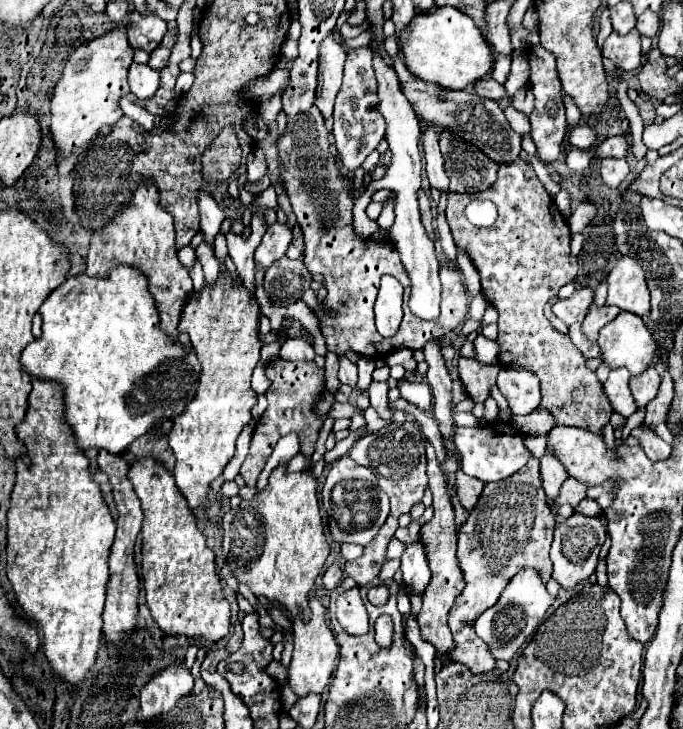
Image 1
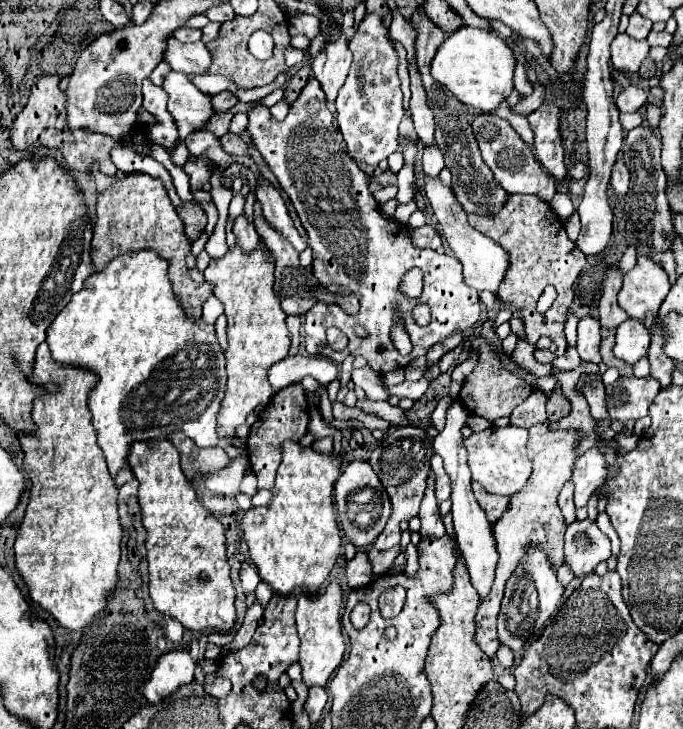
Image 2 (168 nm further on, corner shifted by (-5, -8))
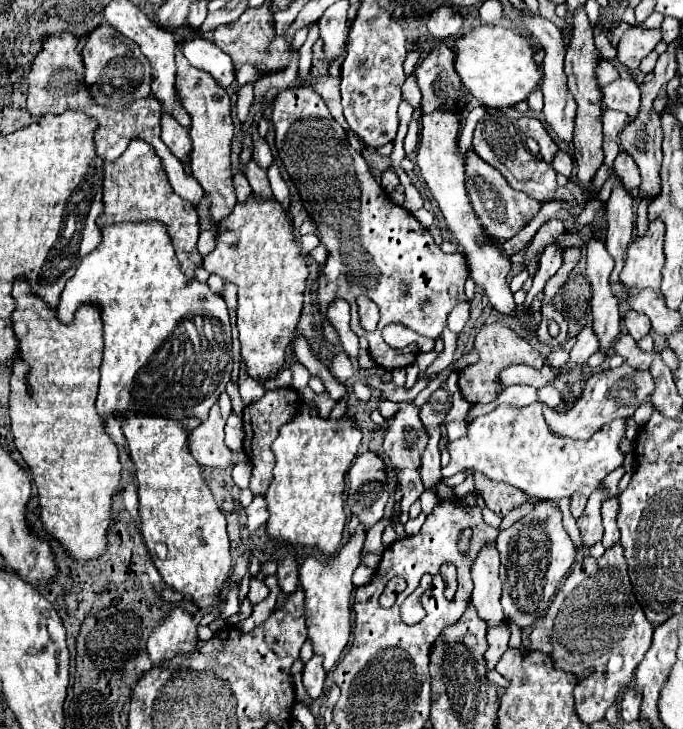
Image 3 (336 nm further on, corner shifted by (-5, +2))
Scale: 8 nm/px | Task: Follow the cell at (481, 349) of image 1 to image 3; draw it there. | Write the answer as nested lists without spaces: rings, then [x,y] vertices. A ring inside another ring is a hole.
[[[548,245],[540,259],[539,269],[533,278],[530,291],[527,294],[525,311],[527,311],[528,302],[532,303],[533,298],[543,290],[546,282],[557,272],[563,263],[561,250],[555,245]]]

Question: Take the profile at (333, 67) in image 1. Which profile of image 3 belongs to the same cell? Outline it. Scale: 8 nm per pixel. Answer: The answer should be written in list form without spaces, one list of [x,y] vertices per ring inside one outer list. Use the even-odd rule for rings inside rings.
[[[337,1],[323,13],[323,17],[317,23],[319,39],[323,41],[323,53],[329,61],[345,55],[347,29],[349,29],[347,9],[349,9],[349,1]]]

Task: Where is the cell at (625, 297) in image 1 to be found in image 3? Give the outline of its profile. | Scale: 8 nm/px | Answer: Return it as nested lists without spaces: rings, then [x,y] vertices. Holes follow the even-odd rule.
[[[649,221],[647,235],[643,239],[631,241],[627,249],[621,283],[627,289],[651,287],[659,291],[663,263],[663,221]]]

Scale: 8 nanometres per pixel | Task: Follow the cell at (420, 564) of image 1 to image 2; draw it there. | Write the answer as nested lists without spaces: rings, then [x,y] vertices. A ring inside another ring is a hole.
[[[433,471],[427,477],[427,491],[421,503],[419,519],[421,519],[421,531],[419,531],[421,537],[443,537],[445,535],[445,527],[443,527],[441,513],[439,513],[439,503],[435,499],[435,473]]]

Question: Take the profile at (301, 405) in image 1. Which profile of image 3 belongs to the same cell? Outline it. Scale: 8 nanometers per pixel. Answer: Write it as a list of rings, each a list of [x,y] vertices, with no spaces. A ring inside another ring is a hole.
[[[283,387],[283,389],[273,389],[273,391],[267,391],[263,395],[263,399],[259,399],[257,403],[251,403],[245,407],[243,411],[243,429],[245,429],[245,443],[243,443],[243,449],[247,451],[251,463],[253,463],[253,475],[251,475],[251,485],[249,489],[255,493],[255,495],[263,495],[267,491],[267,485],[271,483],[273,479],[273,467],[275,467],[275,455],[273,455],[273,449],[271,449],[271,443],[275,441],[277,433],[279,433],[279,427],[289,423],[297,411],[301,409],[303,401],[301,401],[301,395],[299,391],[291,389],[291,387]]]

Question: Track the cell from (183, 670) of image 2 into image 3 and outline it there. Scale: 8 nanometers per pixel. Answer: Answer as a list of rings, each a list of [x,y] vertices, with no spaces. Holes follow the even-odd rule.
[[[173,609],[167,615],[167,621],[163,621],[163,625],[151,633],[151,641],[147,641],[147,653],[153,667],[161,667],[167,659],[191,655],[197,641],[197,623],[193,617],[181,609]]]

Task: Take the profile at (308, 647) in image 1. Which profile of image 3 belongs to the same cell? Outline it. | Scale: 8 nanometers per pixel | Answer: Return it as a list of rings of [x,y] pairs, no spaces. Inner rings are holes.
[[[359,525],[355,533],[349,537],[347,545],[339,549],[339,553],[331,559],[307,557],[307,561],[299,569],[299,583],[305,591],[305,623],[307,623],[307,639],[313,643],[313,651],[323,657],[323,669],[331,671],[339,661],[351,633],[351,595],[353,583],[351,575],[359,567],[359,551],[365,541],[365,529]]]

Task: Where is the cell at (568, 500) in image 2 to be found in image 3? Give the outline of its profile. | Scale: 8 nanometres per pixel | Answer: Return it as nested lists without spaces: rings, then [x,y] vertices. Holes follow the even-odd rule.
[[[573,493],[569,499],[571,499],[571,515],[577,519],[583,513],[587,499],[583,495],[579,495],[579,493]]]

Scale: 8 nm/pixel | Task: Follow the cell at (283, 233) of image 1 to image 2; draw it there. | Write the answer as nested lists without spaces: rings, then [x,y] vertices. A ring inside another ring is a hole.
[[[257,177],[255,195],[257,195],[257,201],[263,205],[263,215],[265,215],[267,223],[271,223],[273,229],[277,229],[299,253],[305,251],[309,245],[297,233],[297,229],[295,229],[295,225],[287,213],[287,207],[285,207],[281,193],[265,177]]]

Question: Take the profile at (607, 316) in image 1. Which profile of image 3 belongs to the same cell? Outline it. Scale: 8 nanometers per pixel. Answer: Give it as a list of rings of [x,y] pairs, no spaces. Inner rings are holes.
[[[621,181],[615,183],[607,207],[607,237],[605,247],[615,261],[611,273],[611,285],[619,283],[619,273],[625,265],[625,251],[633,241],[633,197],[623,189]]]

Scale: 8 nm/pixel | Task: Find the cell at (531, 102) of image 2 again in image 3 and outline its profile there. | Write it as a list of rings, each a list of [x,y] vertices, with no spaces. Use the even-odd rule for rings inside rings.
[[[577,9],[573,19],[573,31],[571,41],[565,55],[565,75],[567,75],[567,87],[577,103],[577,115],[575,115],[575,131],[573,131],[573,147],[575,147],[575,163],[577,163],[577,179],[579,187],[583,189],[589,185],[597,169],[603,165],[603,133],[601,133],[601,91],[595,85],[595,65],[599,59],[599,51],[593,43],[593,27],[587,19],[587,13],[583,9]]]

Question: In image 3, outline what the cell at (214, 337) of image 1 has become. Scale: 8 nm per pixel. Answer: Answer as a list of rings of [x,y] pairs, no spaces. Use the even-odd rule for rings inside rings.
[[[251,195],[251,201],[247,203],[237,203],[233,211],[223,217],[215,229],[215,239],[217,245],[215,249],[203,259],[203,267],[213,273],[223,277],[225,281],[231,281],[237,285],[237,331],[239,331],[239,341],[241,341],[241,357],[245,361],[247,375],[253,379],[267,381],[275,377],[285,361],[285,347],[291,343],[301,305],[303,305],[303,289],[307,281],[307,265],[303,255],[299,253],[299,247],[295,245],[295,235],[291,229],[291,221],[287,219],[285,209],[275,201],[257,201],[255,195]]]

